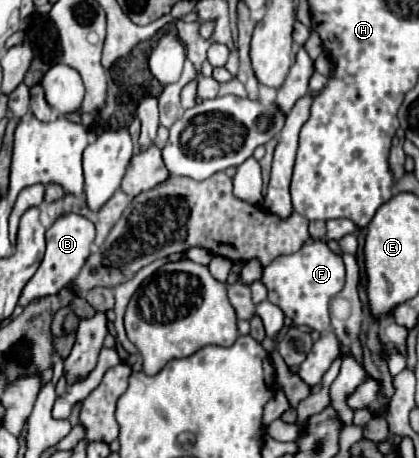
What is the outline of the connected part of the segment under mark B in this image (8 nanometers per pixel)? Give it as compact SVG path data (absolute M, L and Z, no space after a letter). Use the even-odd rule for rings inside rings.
M62 214L48 230L46 230L46 254L44 260L38 268L38 272L32 276L32 280L24 286L22 296L20 296L20 306L26 306L28 302L42 298L42 296L50 296L50 294L58 294L62 288L70 286L74 282L74 278L78 276L78 272L82 270L88 254L90 254L90 244L94 242L96 230L94 224L80 216L80 214Z

